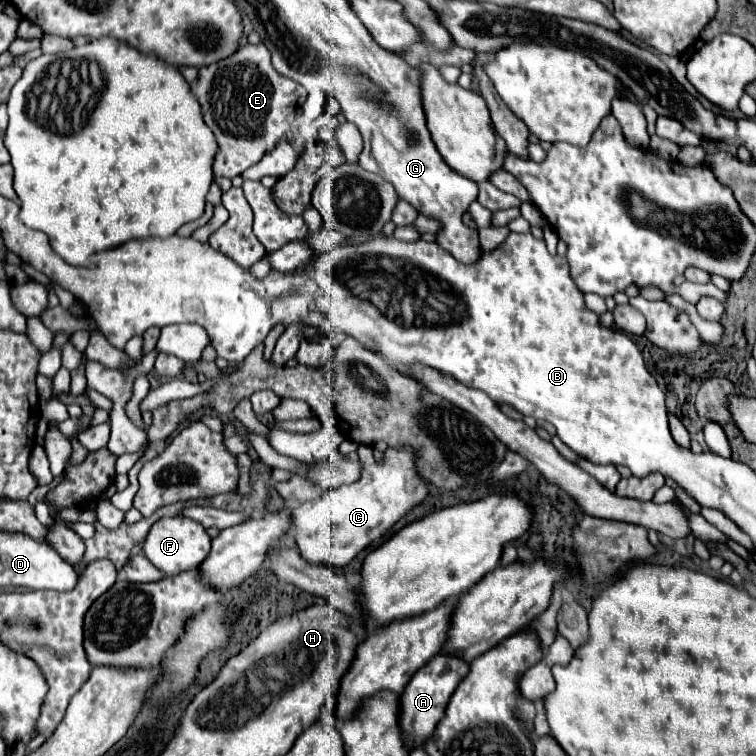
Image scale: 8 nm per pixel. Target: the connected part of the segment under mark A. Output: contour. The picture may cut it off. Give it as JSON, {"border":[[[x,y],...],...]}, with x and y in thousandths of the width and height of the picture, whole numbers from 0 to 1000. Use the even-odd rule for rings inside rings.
{"border":[[[578,864],[562,882],[557,882],[557,888],[552,888],[552,893],[546,893],[530,922],[530,951],[528,951],[538,988],[549,991],[560,985],[567,972],[573,972],[573,962],[586,948],[599,914],[618,890],[620,890],[620,877],[615,872],[599,864],[594,866]]]}

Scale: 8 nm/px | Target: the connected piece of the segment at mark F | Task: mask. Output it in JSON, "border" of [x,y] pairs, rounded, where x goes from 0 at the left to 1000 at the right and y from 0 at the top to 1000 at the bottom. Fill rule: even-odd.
{"border":[[[239,681],[210,687],[200,697],[192,713],[192,737],[197,737],[200,745],[205,745],[218,761],[237,761],[242,755],[261,753],[261,747],[271,742],[276,729],[279,729],[279,710],[271,705],[269,694],[263,694],[261,689],[245,687]]]}

